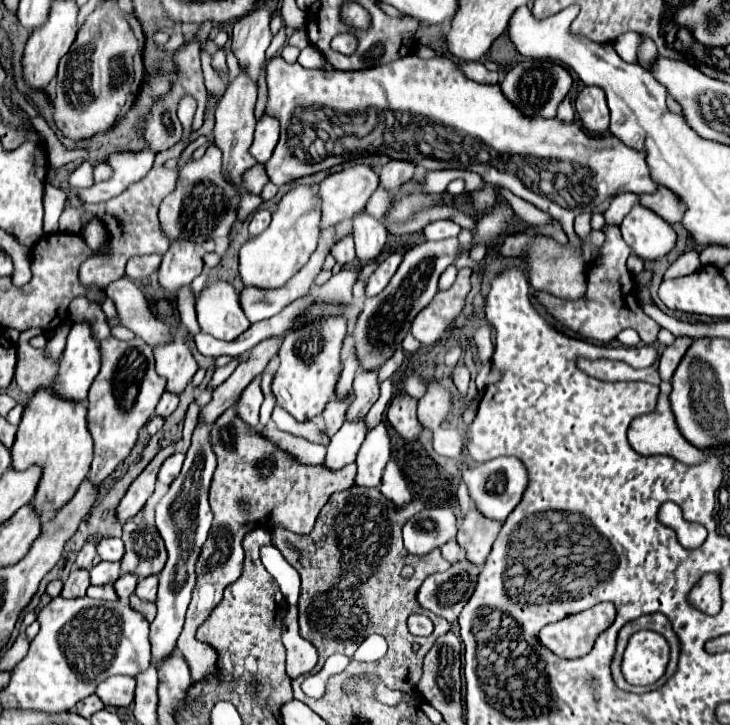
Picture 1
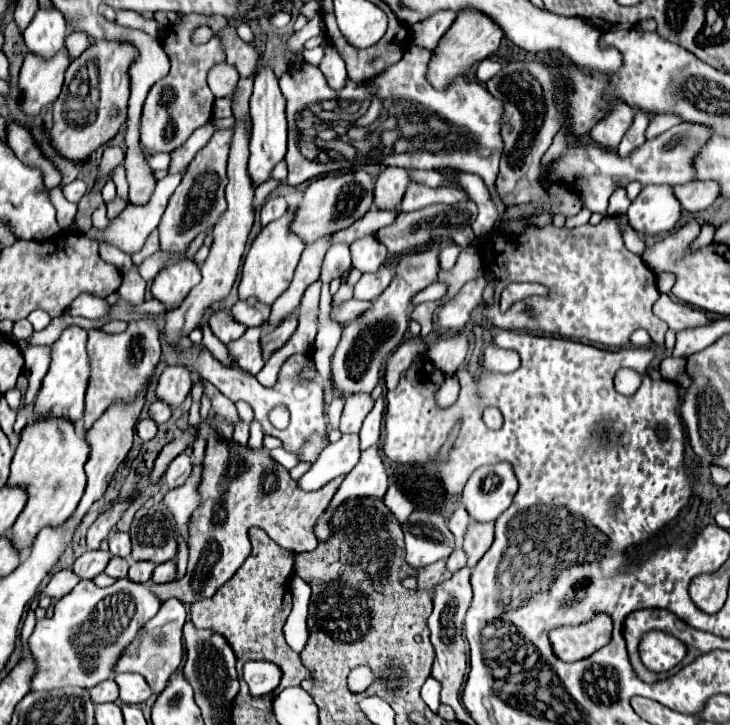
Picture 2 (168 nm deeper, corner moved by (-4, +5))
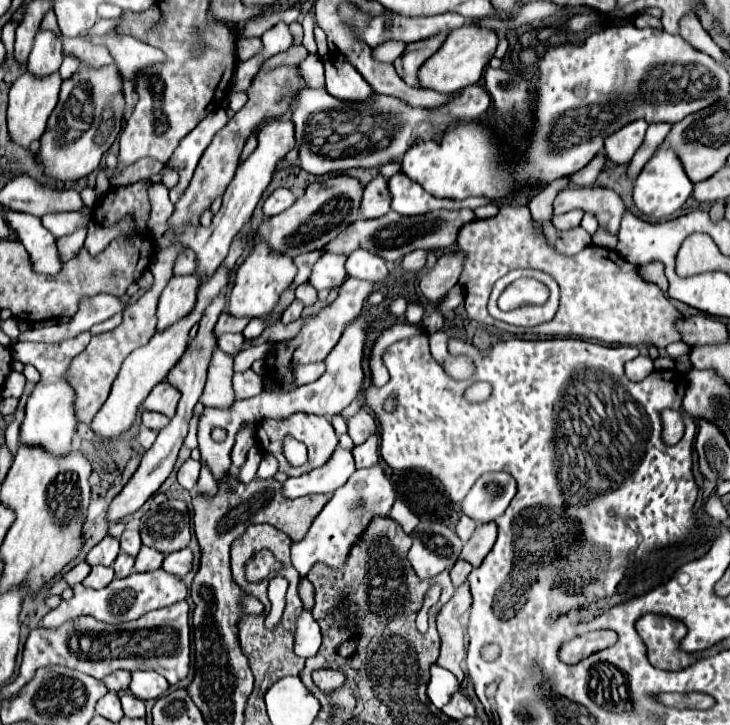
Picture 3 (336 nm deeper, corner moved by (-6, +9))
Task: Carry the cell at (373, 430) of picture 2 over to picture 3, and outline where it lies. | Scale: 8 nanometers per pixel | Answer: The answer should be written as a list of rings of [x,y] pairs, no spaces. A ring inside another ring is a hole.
[[[371,435],[363,445],[357,445],[353,449],[353,457],[355,457],[355,467],[357,469],[365,469],[365,467],[373,467],[379,463],[379,441],[377,435]]]

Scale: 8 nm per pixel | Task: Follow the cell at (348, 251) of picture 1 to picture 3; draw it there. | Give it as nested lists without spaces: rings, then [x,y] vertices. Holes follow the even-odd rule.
[[[327,253],[323,255],[311,269],[311,277],[309,283],[315,289],[335,289],[339,287],[345,279],[347,279],[347,271],[345,271],[345,255],[333,255]]]

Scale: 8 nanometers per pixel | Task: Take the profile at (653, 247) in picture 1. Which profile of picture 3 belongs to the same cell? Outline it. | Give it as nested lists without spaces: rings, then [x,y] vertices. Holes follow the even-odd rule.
[[[673,149],[655,151],[655,155],[645,163],[645,167],[641,169],[639,177],[633,183],[635,205],[639,207],[639,211],[643,215],[647,215],[653,221],[663,221],[663,219],[671,217],[687,201],[691,191],[693,191],[693,183],[689,181],[687,173]]]

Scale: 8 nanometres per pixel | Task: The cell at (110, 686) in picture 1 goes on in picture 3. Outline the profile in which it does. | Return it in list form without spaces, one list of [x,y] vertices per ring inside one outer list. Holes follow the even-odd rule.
[[[135,671],[131,685],[129,685],[131,693],[139,699],[159,699],[161,695],[167,693],[169,683],[163,675],[155,673],[155,671]]]

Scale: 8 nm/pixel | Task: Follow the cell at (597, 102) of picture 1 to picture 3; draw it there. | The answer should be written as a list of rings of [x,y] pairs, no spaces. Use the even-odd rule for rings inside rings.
[[[637,119],[633,123],[625,125],[625,129],[619,129],[617,133],[609,135],[605,139],[607,157],[617,165],[629,163],[631,157],[635,155],[635,151],[639,149],[639,145],[643,143],[645,131],[647,131],[647,123],[643,119]]]

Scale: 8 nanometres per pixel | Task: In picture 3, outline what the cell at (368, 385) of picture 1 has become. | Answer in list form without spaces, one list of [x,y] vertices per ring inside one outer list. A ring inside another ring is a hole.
[[[361,407],[361,411],[347,421],[347,427],[349,427],[349,437],[353,439],[355,445],[365,443],[367,437],[377,431],[375,419],[373,419],[371,411],[367,411],[367,407]]]

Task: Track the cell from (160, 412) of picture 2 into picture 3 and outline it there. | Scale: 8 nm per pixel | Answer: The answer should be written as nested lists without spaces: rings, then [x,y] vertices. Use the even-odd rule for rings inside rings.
[[[143,411],[143,419],[141,423],[147,427],[147,429],[153,429],[153,431],[161,431],[167,423],[169,423],[169,417],[163,417],[161,413],[151,413],[151,411]]]

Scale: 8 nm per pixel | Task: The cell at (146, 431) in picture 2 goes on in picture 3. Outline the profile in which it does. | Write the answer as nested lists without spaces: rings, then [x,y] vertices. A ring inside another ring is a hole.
[[[139,429],[139,433],[137,433],[137,441],[139,441],[139,445],[147,451],[153,443],[155,443],[155,437],[157,437],[157,433],[155,431],[151,431],[151,429]]]

